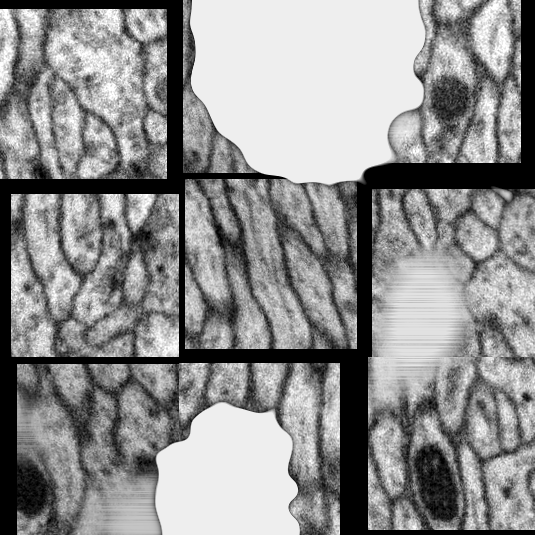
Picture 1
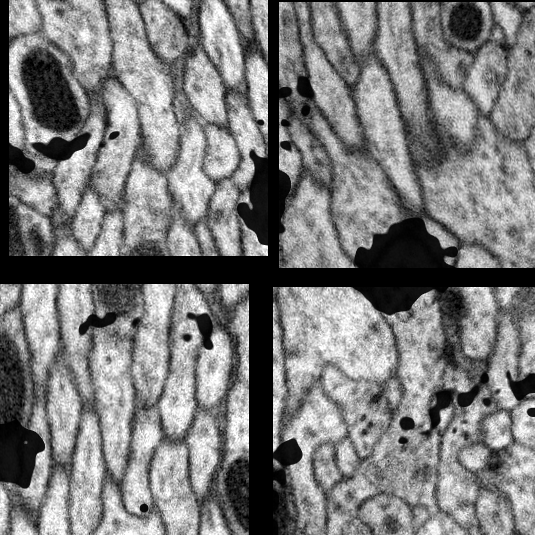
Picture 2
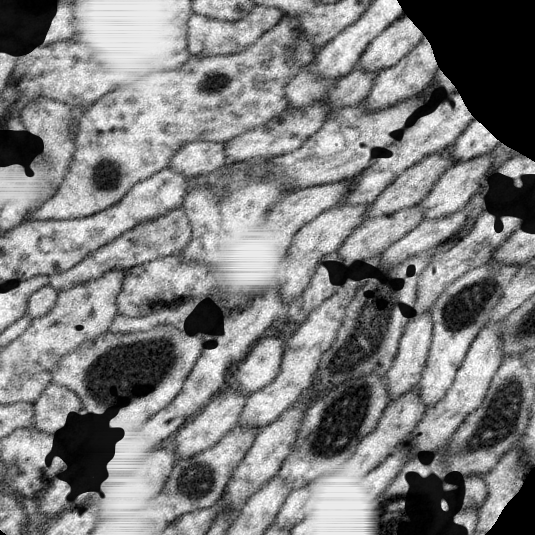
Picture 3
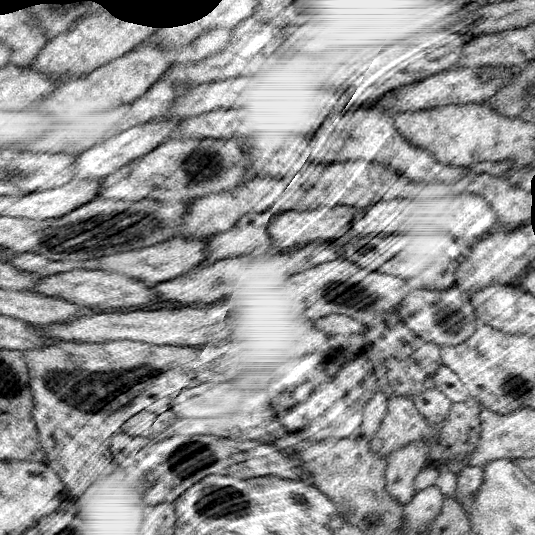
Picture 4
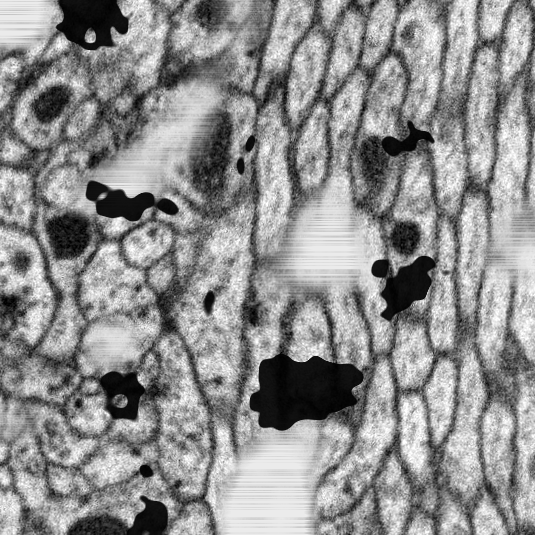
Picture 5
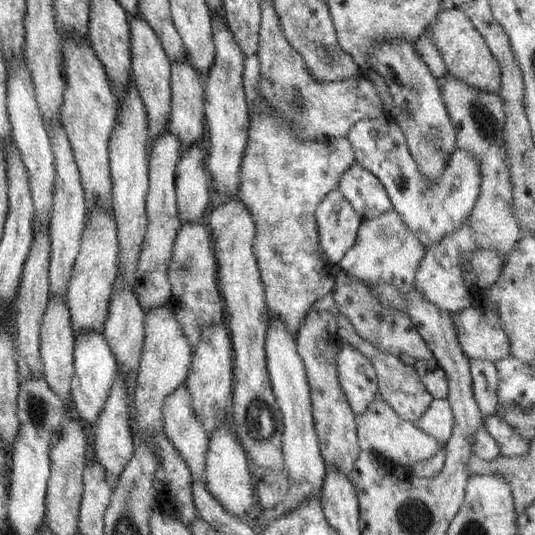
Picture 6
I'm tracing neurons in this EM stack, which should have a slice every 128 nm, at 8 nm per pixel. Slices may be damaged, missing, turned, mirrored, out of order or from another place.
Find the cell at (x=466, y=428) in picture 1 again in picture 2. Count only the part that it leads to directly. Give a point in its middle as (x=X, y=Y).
(x=325, y=474)

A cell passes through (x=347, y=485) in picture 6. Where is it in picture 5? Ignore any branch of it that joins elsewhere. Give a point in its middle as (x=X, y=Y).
(x=193, y=533)

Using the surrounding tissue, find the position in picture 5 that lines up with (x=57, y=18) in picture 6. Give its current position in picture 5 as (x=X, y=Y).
(x=436, y=68)

